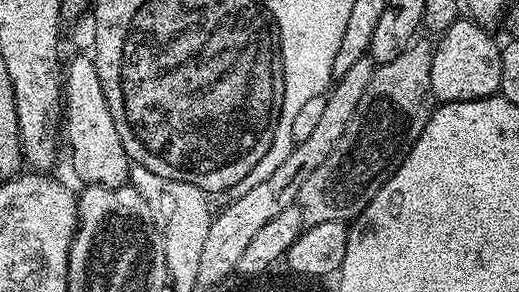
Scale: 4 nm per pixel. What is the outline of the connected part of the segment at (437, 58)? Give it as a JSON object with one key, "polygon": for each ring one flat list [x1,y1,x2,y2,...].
{"polygon":[[458,18,435,41,430,66,430,86,437,101,449,104,463,100,481,100,497,95,502,78,501,45,471,18]]}

